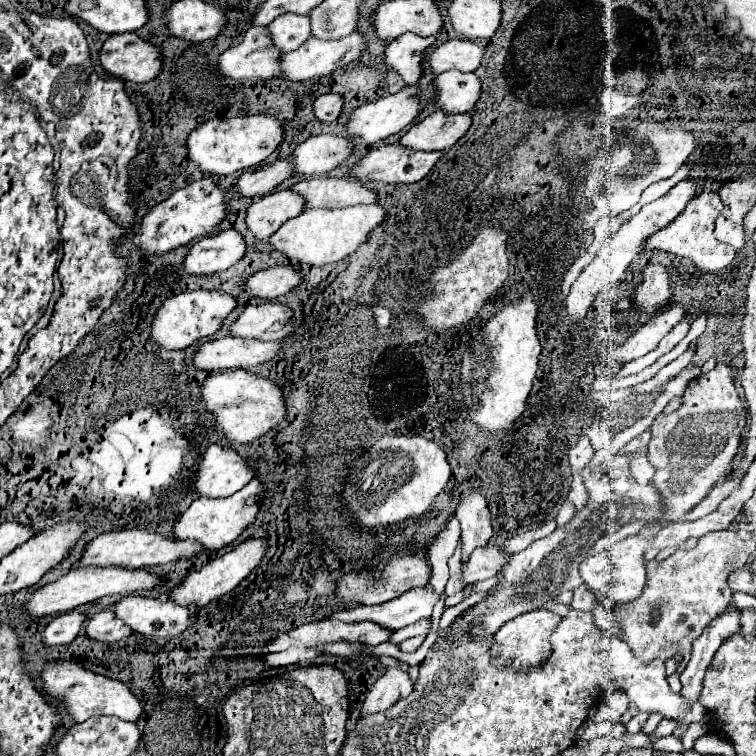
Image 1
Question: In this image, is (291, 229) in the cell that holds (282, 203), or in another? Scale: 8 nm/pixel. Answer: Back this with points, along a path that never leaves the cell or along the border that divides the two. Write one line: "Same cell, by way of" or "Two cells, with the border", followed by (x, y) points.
Two cells, with the border (267, 241), (286, 220), (299, 216), (305, 209)

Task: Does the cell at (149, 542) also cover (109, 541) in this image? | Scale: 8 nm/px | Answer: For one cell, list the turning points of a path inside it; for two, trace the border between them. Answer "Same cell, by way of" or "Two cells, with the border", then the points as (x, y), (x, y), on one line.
Same cell, by way of (146, 539)

